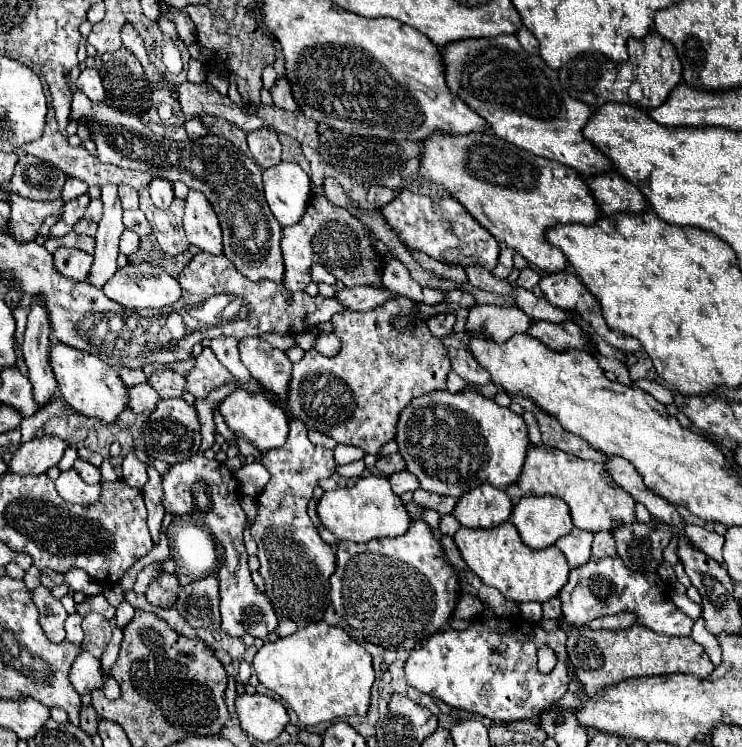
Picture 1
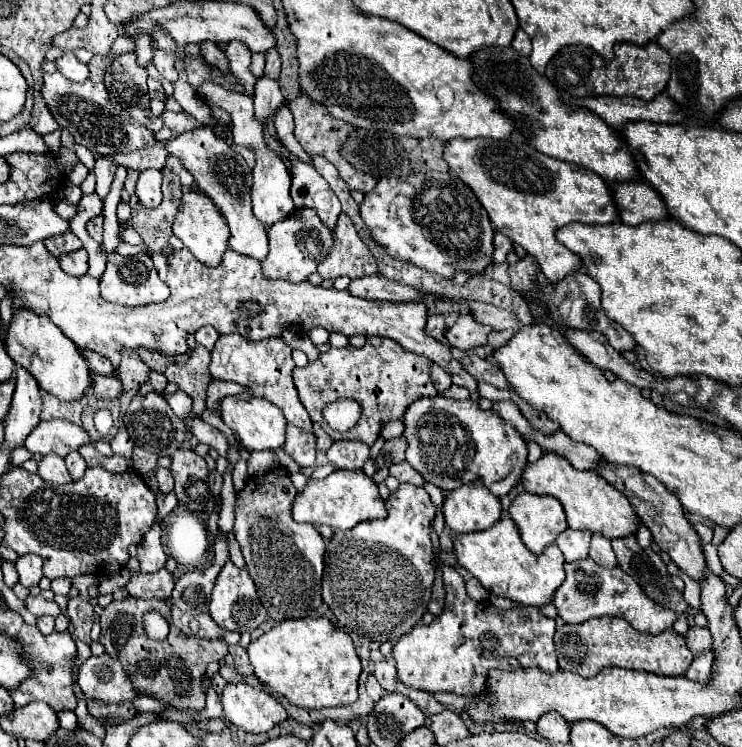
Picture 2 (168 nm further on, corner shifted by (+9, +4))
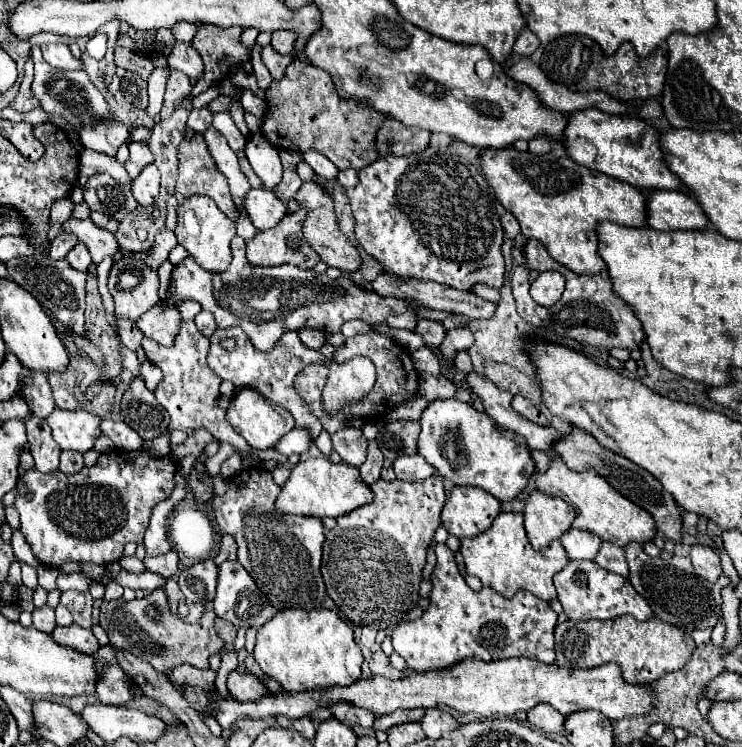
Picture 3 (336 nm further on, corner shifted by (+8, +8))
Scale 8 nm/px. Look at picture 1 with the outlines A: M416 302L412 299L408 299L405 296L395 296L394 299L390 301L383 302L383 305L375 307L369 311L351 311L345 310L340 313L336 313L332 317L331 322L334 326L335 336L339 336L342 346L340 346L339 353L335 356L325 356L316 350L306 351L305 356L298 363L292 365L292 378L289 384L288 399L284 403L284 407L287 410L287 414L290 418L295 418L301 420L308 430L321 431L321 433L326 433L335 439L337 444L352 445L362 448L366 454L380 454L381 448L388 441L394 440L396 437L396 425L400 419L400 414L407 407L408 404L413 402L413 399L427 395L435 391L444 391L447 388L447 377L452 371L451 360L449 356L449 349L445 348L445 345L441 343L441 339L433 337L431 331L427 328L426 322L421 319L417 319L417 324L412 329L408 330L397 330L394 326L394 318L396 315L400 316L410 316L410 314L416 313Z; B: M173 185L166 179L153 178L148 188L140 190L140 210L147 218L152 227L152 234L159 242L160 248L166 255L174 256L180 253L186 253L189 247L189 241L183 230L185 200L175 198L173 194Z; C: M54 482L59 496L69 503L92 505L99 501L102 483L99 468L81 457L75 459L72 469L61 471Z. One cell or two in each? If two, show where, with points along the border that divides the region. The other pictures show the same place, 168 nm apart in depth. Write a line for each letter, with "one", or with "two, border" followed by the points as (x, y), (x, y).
A: one
B: two, border (148, 188), (151, 202), (156, 207), (165, 209), (171, 204), (174, 197)
C: two, border (72, 467), (86, 482), (99, 484)

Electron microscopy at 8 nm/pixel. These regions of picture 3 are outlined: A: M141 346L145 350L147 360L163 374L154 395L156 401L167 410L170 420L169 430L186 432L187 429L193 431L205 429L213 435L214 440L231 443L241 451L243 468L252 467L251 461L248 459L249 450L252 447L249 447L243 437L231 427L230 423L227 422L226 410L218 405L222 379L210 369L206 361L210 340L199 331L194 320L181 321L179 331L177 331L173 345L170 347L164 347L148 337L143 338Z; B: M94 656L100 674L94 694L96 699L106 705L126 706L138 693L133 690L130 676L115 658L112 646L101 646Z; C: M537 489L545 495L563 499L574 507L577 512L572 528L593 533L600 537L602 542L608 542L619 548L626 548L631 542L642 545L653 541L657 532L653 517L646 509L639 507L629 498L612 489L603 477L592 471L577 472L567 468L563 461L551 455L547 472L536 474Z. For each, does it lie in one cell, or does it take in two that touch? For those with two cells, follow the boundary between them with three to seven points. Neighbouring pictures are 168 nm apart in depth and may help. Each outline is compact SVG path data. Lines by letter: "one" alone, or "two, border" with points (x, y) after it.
A: one
B: one
C: one

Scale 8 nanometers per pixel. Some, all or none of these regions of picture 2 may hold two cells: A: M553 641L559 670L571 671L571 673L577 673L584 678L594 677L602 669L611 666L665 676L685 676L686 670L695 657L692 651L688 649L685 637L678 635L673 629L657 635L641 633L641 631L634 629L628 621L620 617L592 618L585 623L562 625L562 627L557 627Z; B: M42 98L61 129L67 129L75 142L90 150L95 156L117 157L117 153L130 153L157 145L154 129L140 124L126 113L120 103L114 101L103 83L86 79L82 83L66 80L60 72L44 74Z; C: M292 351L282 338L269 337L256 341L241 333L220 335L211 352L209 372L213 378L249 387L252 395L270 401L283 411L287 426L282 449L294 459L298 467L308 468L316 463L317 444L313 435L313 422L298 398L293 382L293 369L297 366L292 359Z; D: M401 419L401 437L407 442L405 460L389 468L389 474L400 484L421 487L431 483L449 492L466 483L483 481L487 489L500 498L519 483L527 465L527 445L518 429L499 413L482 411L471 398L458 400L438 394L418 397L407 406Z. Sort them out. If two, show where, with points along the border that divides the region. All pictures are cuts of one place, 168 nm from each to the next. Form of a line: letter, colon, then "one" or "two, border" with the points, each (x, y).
A: one
B: one
C: two, border (287, 424), (293, 424), (312, 432)
D: two, border (404, 460), (417, 471), (425, 482)

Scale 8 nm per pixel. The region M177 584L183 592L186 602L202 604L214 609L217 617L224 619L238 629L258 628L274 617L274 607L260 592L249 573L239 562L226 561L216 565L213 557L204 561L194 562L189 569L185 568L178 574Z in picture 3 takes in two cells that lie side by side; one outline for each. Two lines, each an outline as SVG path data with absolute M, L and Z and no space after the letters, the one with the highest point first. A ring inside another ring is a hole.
M213 557L194 562L192 567L183 569L178 576L177 584L186 602L202 604L205 607L212 604L218 578L218 565Z
M226 561L218 565L218 578L216 595L210 605L217 617L224 619L238 629L258 628L274 617L274 607L271 602L260 592L249 573L239 562Z

